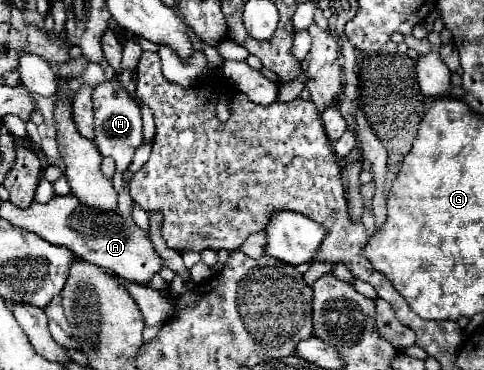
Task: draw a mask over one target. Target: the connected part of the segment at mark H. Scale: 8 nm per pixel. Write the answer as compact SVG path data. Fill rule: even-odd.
M110 80L94 90L92 104L94 104L94 122L96 122L94 144L102 156L112 156L116 160L116 172L122 174L122 170L130 164L134 150L144 142L140 106L128 96L128 92L120 84Z

